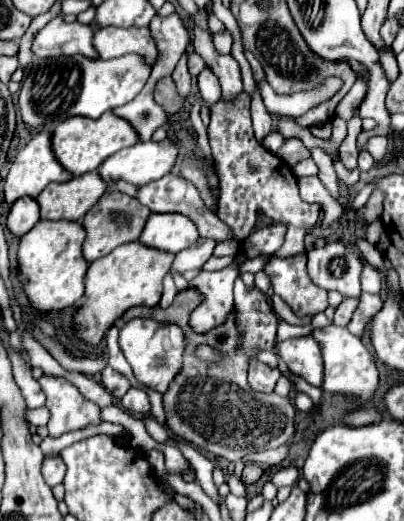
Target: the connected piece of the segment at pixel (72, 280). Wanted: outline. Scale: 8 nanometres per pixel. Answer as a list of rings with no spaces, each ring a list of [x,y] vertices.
[[[38,221],[18,245],[18,279],[30,301],[30,307],[46,315],[72,307],[84,295],[84,275],[88,263],[82,257],[84,227],[76,221]]]

